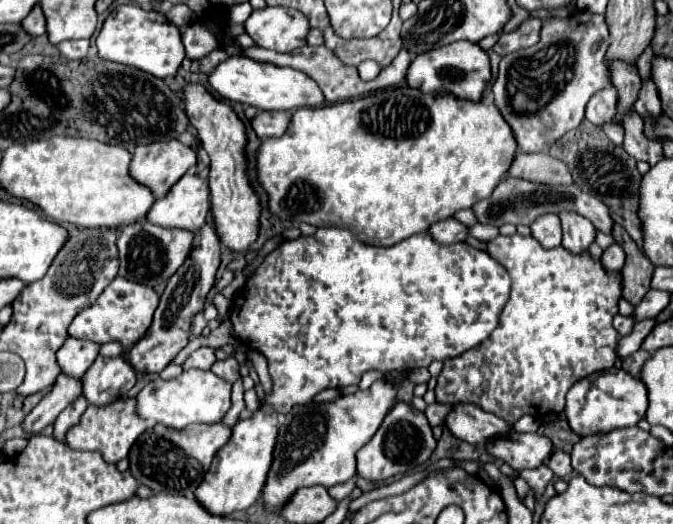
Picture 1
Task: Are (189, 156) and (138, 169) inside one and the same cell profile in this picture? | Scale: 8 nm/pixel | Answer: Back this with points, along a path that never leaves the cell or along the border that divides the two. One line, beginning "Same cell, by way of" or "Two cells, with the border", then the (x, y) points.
Same cell, by way of (174, 158), (164, 158), (145, 168)

